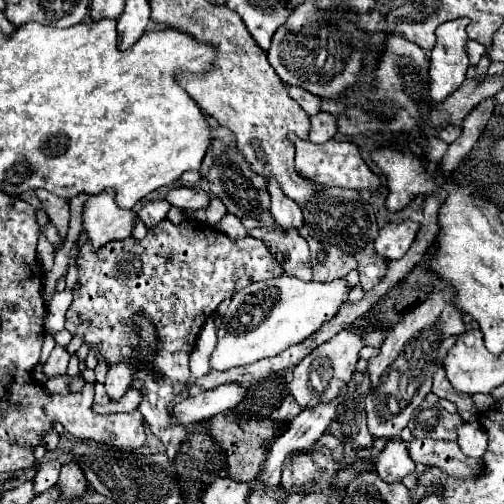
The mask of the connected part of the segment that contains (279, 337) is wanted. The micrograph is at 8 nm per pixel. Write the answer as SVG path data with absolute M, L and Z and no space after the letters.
M287 275L241 289L233 295L227 313L221 317L221 325L217 327L217 345L209 355L211 369L227 371L231 367L243 367L279 355L329 321L339 311L341 303L347 301L347 295L349 289L345 287L345 279L333 283L305 283Z

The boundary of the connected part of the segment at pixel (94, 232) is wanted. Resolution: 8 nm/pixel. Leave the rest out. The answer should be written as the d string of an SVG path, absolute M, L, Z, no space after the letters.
M103 191L85 201L81 233L87 235L87 243L93 249L99 249L109 241L121 241L129 237L135 217L135 211L117 207L111 191Z

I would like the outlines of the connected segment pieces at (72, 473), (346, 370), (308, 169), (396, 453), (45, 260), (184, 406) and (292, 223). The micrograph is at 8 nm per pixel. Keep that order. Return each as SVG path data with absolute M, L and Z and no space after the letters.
M71 461L71 463L63 465L61 475L59 475L59 485L61 485L61 493L63 493L65 501L71 501L75 497L81 497L87 491L89 483L87 483L83 471L79 469L79 465Z
M341 331L331 341L325 341L323 345L315 347L295 369L293 377L289 381L289 393L297 401L301 409L307 409L307 405L319 405L319 401L331 401L331 397L339 395L339 389L349 383L351 373L357 365L357 355L361 351L361 335L357 331Z
M291 137L295 145L295 171L301 177L311 177L313 183L323 187L343 187L343 189L369 189L377 191L379 179L369 171L365 161L359 155L359 149L355 143L339 143L339 141L327 141L323 145L315 145L307 139Z
M399 437L389 439L377 457L377 465L375 465L377 475L385 483L395 483L395 481L401 481L413 469L415 469L415 463L407 453L407 445Z
M39 231L39 247L37 247L37 257L39 257L39 263L43 267L43 271L49 271L53 267L53 257L55 257L55 249L53 245L43 237L43 233Z
M227 383L227 385L219 385L215 389L203 391L195 397L187 397L179 403L175 403L171 417L173 417L173 425L191 425L195 421L203 421L203 419L211 419L217 413L229 411L235 405L239 405L239 401L243 401L245 397L245 387L237 385L237 383Z
M269 177L267 179L267 191L271 195L271 213L273 213L273 219L283 225L283 227L303 227L303 213L301 213L301 207L297 203L293 203L291 199L287 199L287 195L283 193L281 185Z

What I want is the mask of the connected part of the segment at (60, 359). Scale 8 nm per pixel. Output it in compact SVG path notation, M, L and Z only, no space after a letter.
M55 347L47 359L47 363L43 365L43 375L47 379L55 377L55 375L65 375L67 371L67 363L69 363L69 353L63 347Z

